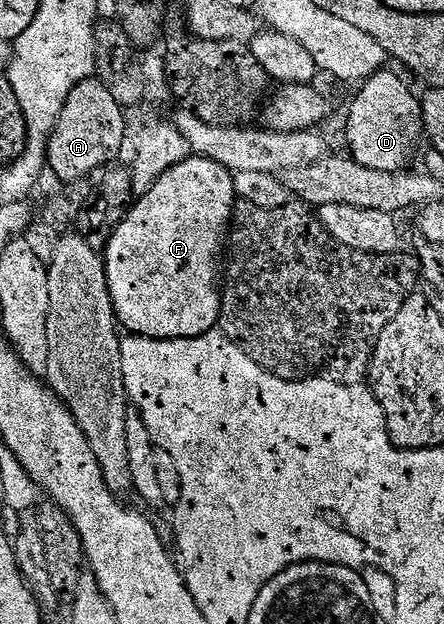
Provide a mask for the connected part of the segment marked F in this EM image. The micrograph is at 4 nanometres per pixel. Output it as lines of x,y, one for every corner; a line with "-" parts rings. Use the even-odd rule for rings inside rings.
193,156
187,158
182,164
170,168
150,192
139,195
133,201
128,215
118,224
118,228
107,238
108,251
103,251
104,268
134,268
134,306
122,312
116,312
116,321
121,327
128,329
127,333
142,338
196,338
200,334
217,329
220,320
220,296
222,293
222,255
226,250
226,239
232,224
232,212
236,209
237,196
234,192
233,173
222,164
209,158

